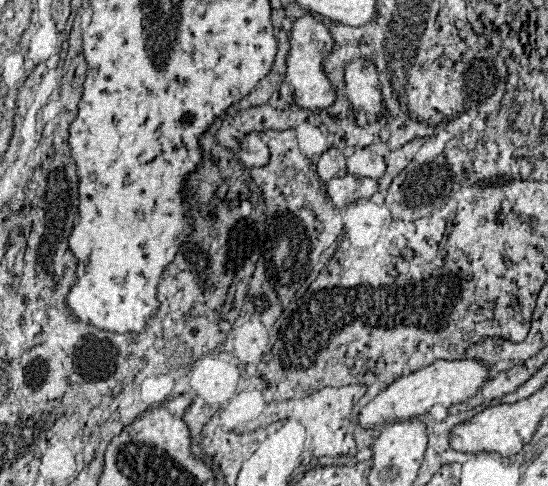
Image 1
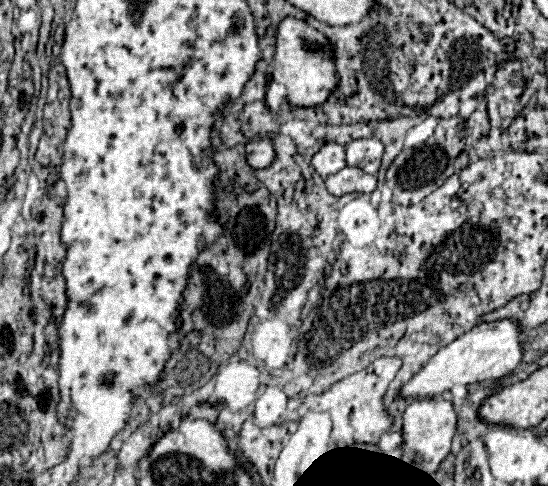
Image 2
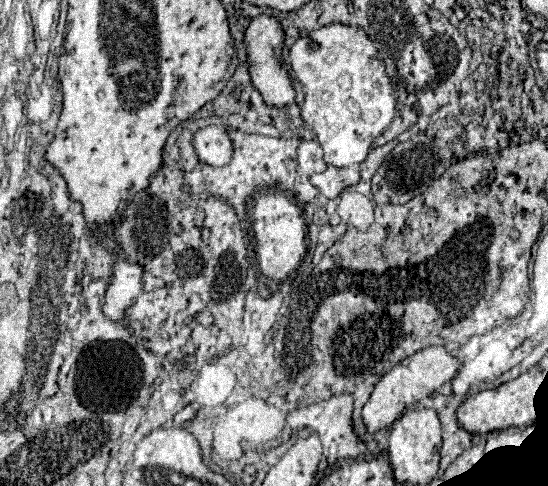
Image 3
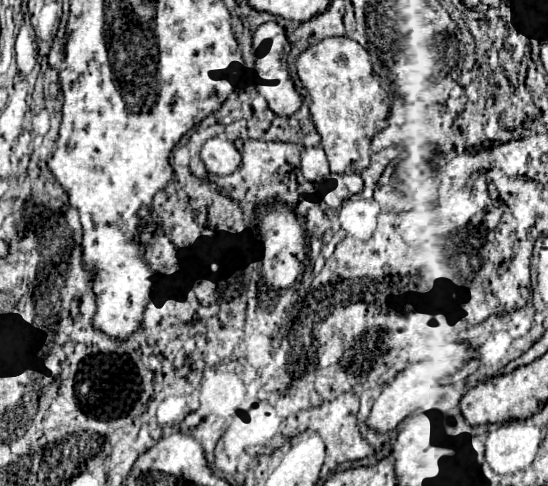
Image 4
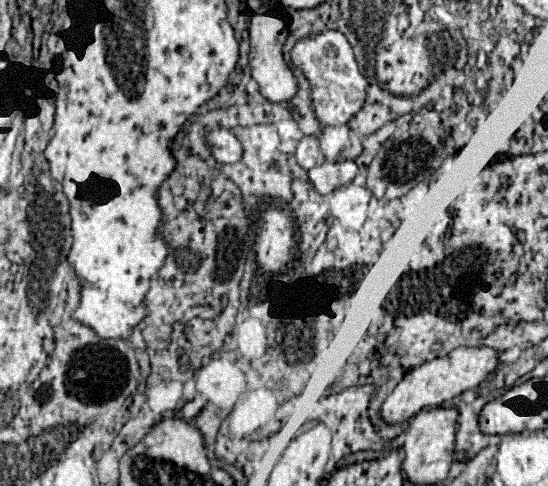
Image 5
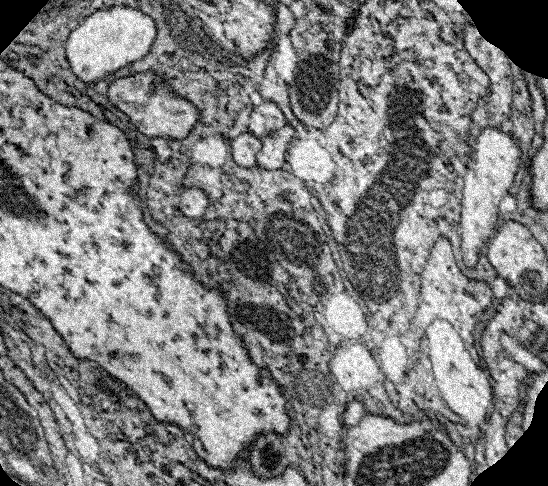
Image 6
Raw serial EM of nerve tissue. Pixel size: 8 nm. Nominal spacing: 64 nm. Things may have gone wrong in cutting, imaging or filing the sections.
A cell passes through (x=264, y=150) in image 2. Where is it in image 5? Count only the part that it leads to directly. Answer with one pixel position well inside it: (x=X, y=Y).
(x=224, y=146)

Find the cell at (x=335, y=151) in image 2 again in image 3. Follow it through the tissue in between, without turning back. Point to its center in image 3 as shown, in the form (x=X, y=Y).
(x=310, y=154)

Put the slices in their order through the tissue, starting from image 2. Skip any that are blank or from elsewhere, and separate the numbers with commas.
2, 6, 1, 5, 4, 3

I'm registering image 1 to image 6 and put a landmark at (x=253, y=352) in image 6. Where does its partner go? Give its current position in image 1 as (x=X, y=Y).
(x=172, y=289)

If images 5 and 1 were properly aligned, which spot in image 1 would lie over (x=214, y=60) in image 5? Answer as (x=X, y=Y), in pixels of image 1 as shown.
(x=247, y=61)

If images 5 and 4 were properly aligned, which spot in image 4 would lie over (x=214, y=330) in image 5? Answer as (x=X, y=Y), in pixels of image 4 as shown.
(x=223, y=342)

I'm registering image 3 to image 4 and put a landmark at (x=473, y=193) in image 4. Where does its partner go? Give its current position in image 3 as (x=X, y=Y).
(x=473, y=200)

